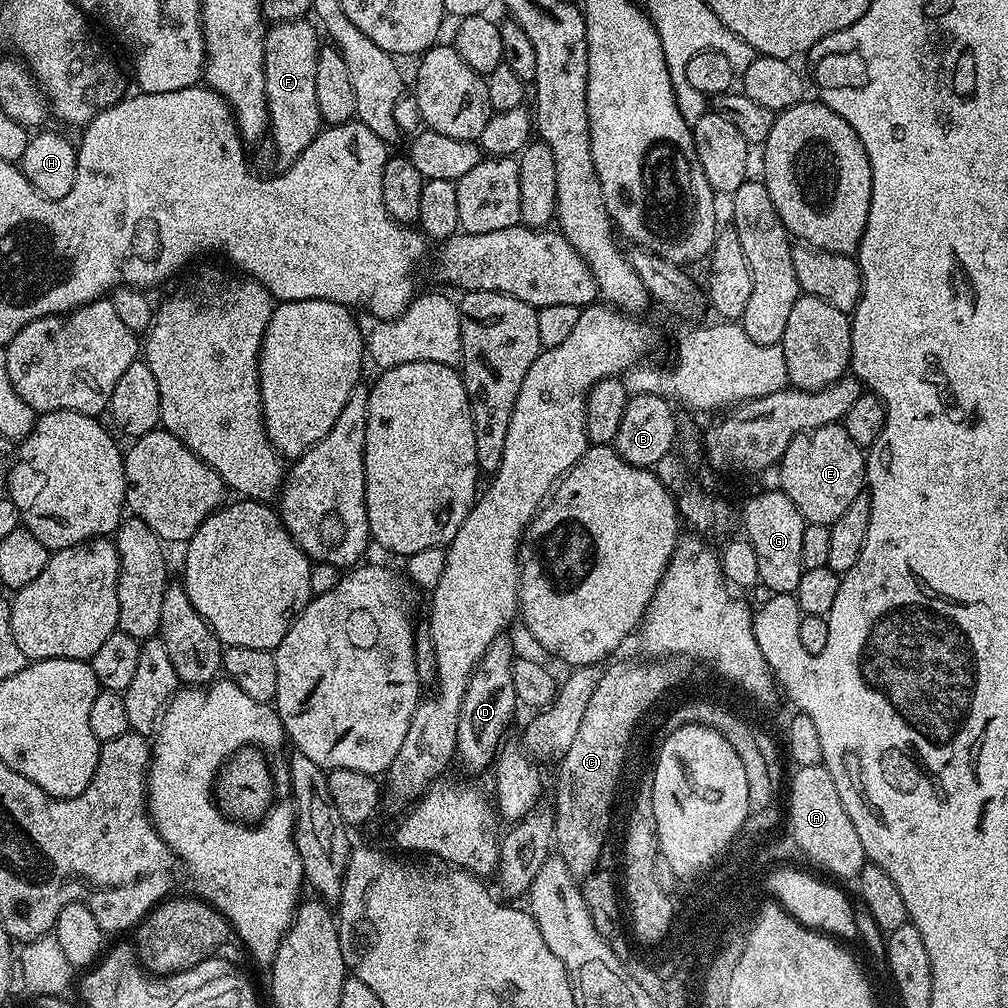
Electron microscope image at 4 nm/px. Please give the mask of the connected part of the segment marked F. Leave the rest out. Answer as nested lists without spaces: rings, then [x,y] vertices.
[[[311,19],[281,20],[273,23],[264,34],[264,99],[268,106],[270,136],[276,139],[276,160],[280,166],[293,164],[322,131],[318,93],[314,74],[318,74],[318,54],[322,41],[316,37],[317,25]]]

